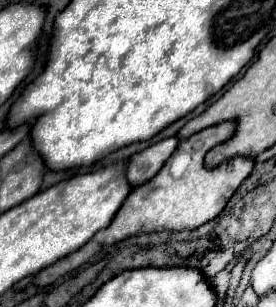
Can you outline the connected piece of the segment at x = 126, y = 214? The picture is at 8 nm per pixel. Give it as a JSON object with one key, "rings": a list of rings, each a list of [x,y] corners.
{"rings":[[[223,122],[211,128],[205,128],[197,134],[193,134],[187,140],[181,140],[175,154],[183,152],[191,156],[191,164],[187,166],[187,170],[183,172],[183,176],[173,178],[169,174],[169,166],[171,160],[163,166],[163,170],[147,184],[131,190],[131,194],[125,198],[123,206],[119,208],[119,212],[115,214],[115,218],[111,220],[111,224],[103,230],[99,230],[85,246],[81,246],[79,250],[75,250],[73,254],[57,260],[55,264],[51,264],[49,268],[41,270],[35,278],[33,284],[35,286],[49,286],[55,280],[59,280],[61,276],[67,276],[71,272],[75,272],[77,268],[81,268],[83,264],[87,264],[97,252],[101,252],[101,248],[111,246],[115,242],[121,242],[129,236],[137,236],[137,234],[157,234],[157,232],[183,232],[183,230],[195,230],[203,224],[207,224],[209,220],[213,220],[215,216],[219,216],[219,212],[225,208],[227,200],[233,196],[233,192],[239,188],[239,184],[249,176],[249,172],[253,170],[253,160],[251,158],[231,158],[227,162],[223,162],[221,166],[207,170],[203,166],[203,158],[207,154],[207,150],[211,150],[215,144],[225,142],[227,138],[231,138],[235,124],[233,122]]]}

